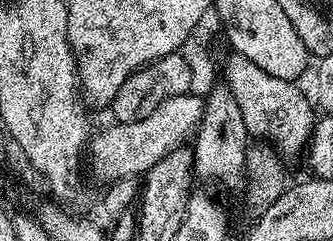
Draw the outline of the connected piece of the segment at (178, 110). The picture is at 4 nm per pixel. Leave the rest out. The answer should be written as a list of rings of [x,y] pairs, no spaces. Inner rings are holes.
[[[192,96],[165,99],[146,116],[126,124],[114,123],[111,129],[104,130],[99,137],[97,134],[92,149],[102,153],[102,166],[98,169],[99,175],[114,177],[114,179],[144,175],[156,162],[164,159],[171,149],[181,146],[182,137],[188,136],[187,138],[189,138],[192,131],[197,130],[202,120],[203,98]]]

